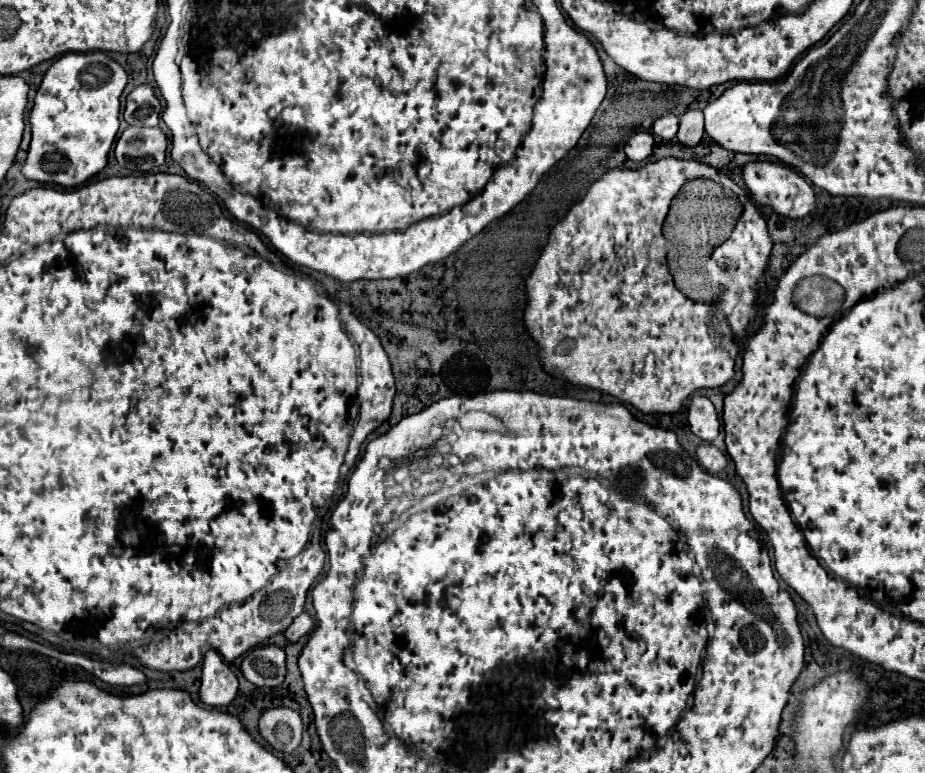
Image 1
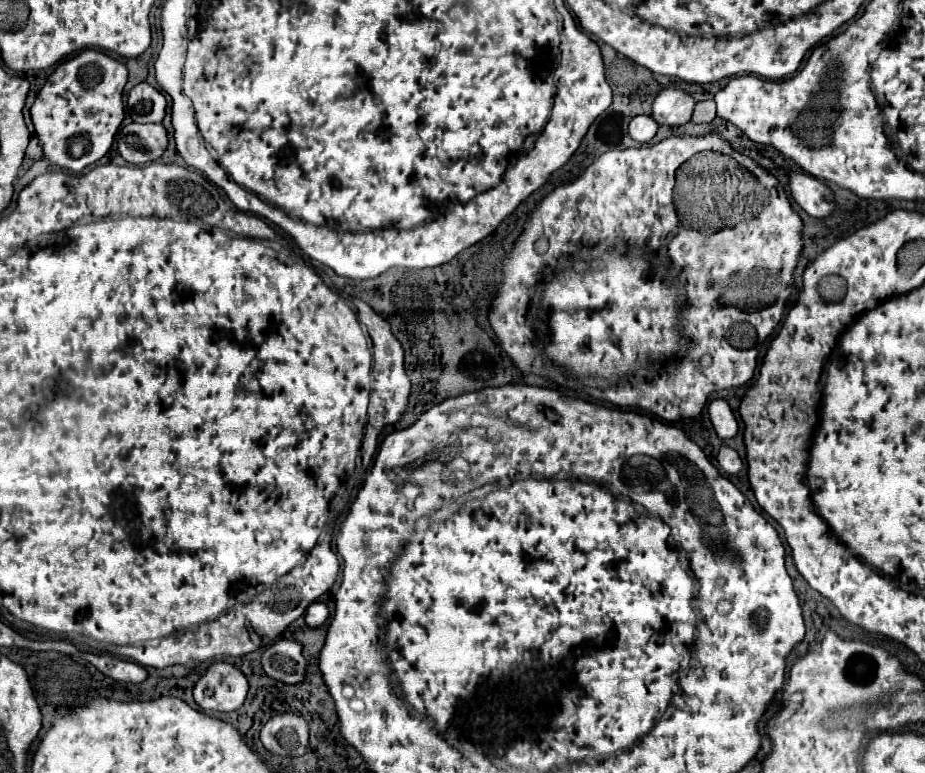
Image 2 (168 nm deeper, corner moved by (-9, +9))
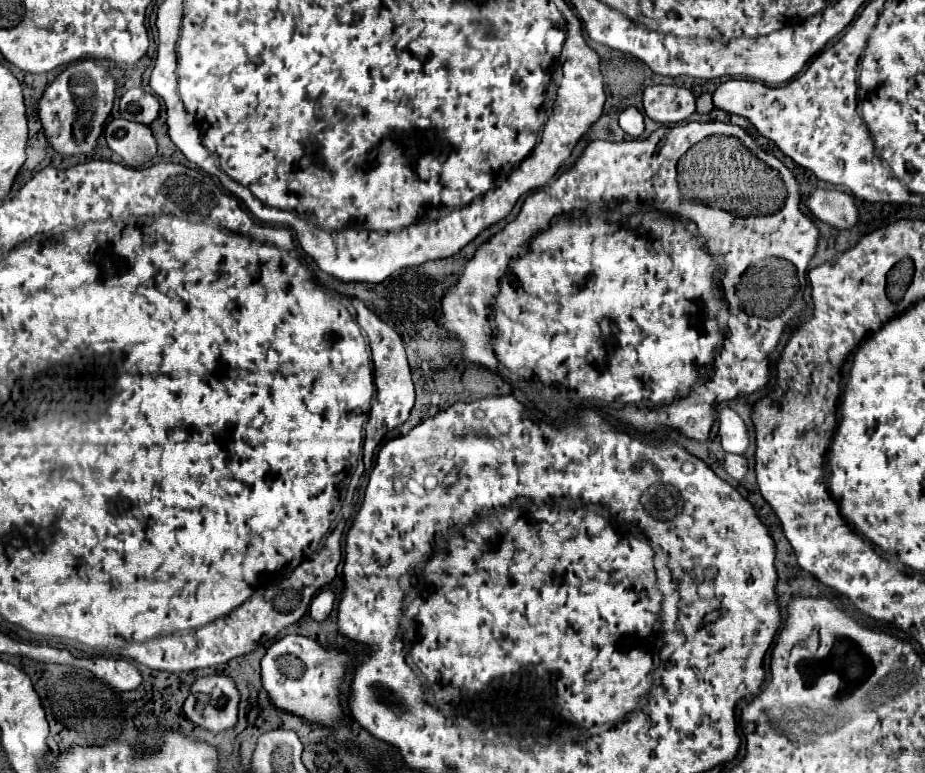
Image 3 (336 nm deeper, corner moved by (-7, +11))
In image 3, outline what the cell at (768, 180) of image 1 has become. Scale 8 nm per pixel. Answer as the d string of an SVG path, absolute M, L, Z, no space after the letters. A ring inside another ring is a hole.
M816 189L806 199L814 217L836 229L852 229L858 223L858 207L850 193L838 189Z

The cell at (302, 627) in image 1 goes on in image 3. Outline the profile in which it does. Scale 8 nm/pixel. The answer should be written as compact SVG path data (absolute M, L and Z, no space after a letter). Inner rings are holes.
M326 589L320 591L320 593L314 597L312 605L310 605L310 617L312 617L314 621L324 621L324 619L330 615L332 607L334 607L334 599L336 599L334 591L326 591Z

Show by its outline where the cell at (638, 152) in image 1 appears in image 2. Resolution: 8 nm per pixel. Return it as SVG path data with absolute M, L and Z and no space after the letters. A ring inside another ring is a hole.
M638 115L628 125L630 137L638 143L648 143L656 135L656 131L658 131L658 123L654 123L654 119L648 115Z

